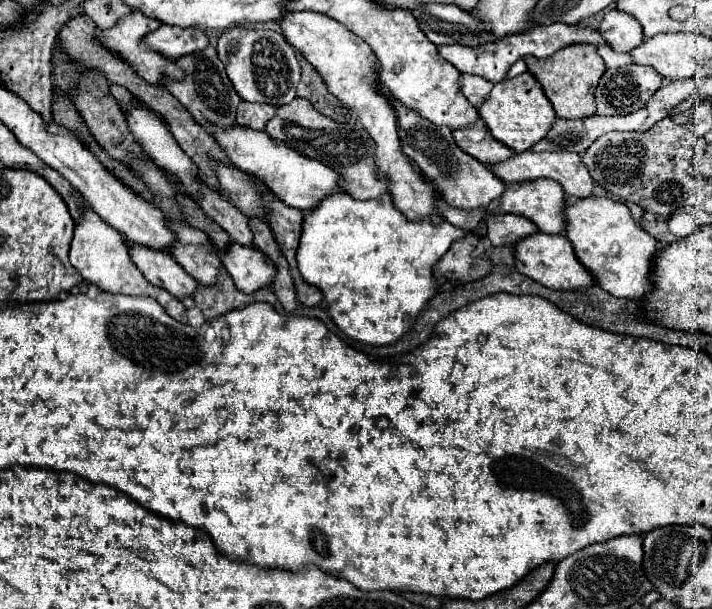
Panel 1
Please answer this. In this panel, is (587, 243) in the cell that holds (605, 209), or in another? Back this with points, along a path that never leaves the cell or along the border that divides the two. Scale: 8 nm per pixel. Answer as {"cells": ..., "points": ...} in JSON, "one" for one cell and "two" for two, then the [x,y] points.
{"cells":"one","points":[[589,233]]}

